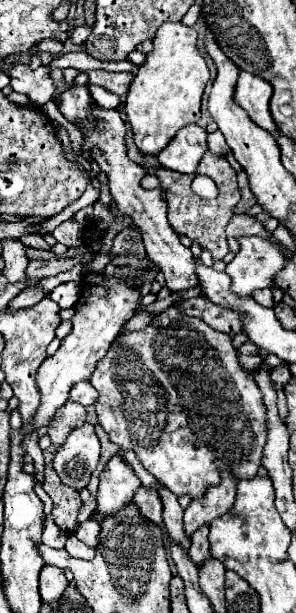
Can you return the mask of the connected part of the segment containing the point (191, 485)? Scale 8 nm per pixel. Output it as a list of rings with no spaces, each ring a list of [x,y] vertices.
[[[182,300],[170,304],[170,308],[166,308],[164,312],[160,312],[158,316],[152,318],[152,322],[144,328],[144,330],[134,330],[134,332],[122,332],[114,344],[110,346],[108,354],[98,360],[96,370],[92,372],[90,384],[100,392],[100,398],[96,402],[96,414],[98,414],[98,422],[102,424],[102,428],[106,430],[108,438],[118,444],[120,448],[132,448],[144,468],[154,474],[170,492],[174,492],[176,496],[190,496],[190,498],[202,498],[208,490],[208,486],[216,486],[222,480],[220,468],[230,472],[236,480],[252,480],[258,474],[258,468],[262,466],[262,450],[266,444],[266,436],[268,436],[268,408],[264,404],[264,396],[260,392],[260,388],[256,386],[256,382],[252,378],[248,378],[248,374],[242,372],[240,364],[238,364],[238,356],[236,350],[232,348],[232,336],[224,334],[224,332],[216,332],[214,328],[210,328],[204,320],[198,320],[194,316],[186,316],[182,312]]]

